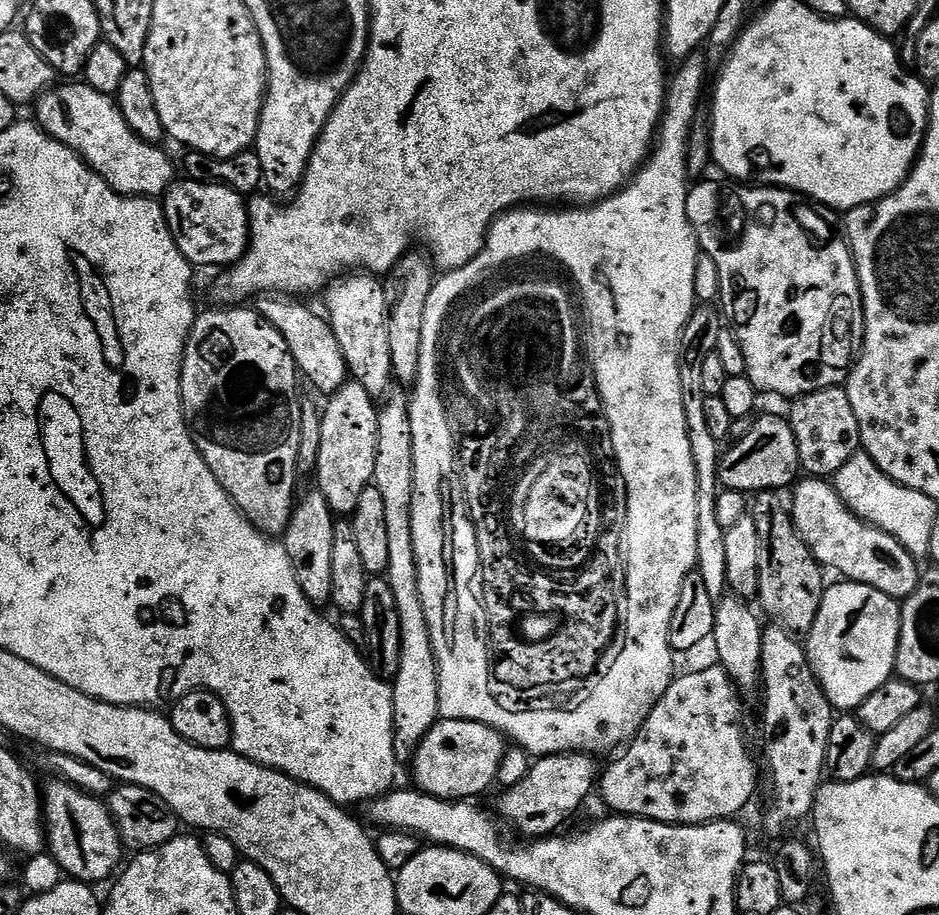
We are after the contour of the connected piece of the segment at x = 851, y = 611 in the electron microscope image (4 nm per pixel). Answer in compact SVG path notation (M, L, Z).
M836 583L840 584L825 587L818 618L806 633L806 651L808 665L829 703L833 709L848 714L866 702L878 686L893 679L901 605L865 584Z

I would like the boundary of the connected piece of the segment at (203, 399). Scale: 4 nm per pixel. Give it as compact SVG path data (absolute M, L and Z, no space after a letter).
M248 306L219 307L213 312L201 311L196 317L191 334L188 335L188 344L184 348L184 365L180 368L180 397L184 407L184 417L202 458L206 458L206 466L210 466L214 478L218 478L218 482L222 482L222 490L226 490L226 494L230 494L232 501L240 507L240 513L265 536L280 538L288 528L293 507L298 500L296 476L298 477L300 466L298 446L302 434L302 399L300 400L300 392L296 389L296 380L298 381L296 363L290 354L290 346L286 346L286 338L282 338L279 330L268 323L259 312Z

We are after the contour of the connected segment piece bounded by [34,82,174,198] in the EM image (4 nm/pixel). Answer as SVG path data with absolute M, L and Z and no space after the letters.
M64 82L64 85L53 86L41 94L35 101L35 123L43 128L47 136L53 136L62 146L80 153L80 159L93 168L120 196L142 196L145 198L160 198L174 183L172 176L172 160L163 152L160 144L151 144L134 134L130 126L126 126L126 118L122 118L120 107L113 97L98 94L88 84L83 82Z

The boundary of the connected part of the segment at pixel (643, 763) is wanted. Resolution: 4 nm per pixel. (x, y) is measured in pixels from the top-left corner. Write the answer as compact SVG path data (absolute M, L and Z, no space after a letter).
M722 667L700 668L697 672L686 673L685 676L677 675L662 694L662 698L652 707L646 722L637 730L627 747L619 753L621 756L605 772L603 769L598 780L598 796L600 792L605 806L612 808L608 810L622 816L640 816L644 820L657 820L663 824L710 824L714 820L736 818L736 815L751 802L752 795L756 792L756 764L748 753L747 742L744 741L744 708L740 705L740 699L741 693Z

